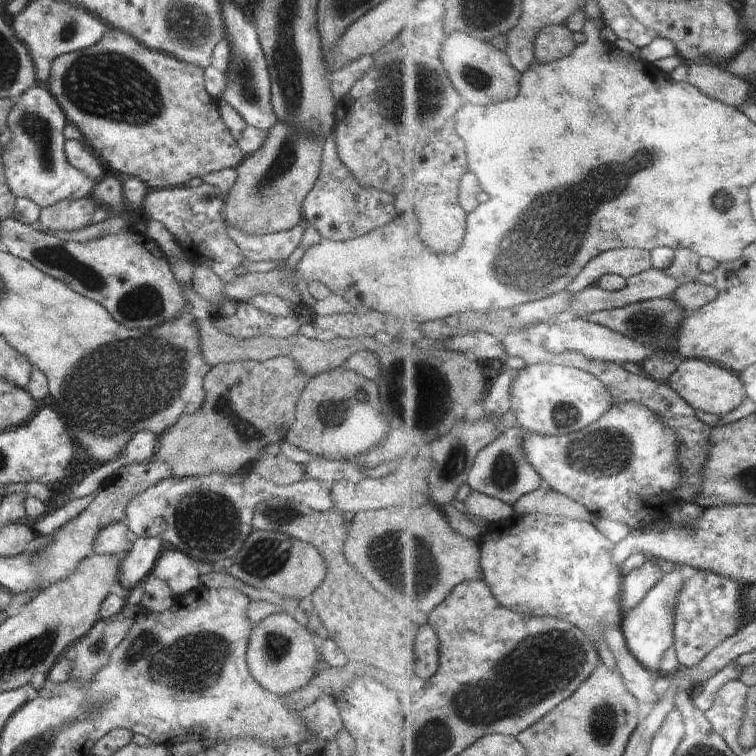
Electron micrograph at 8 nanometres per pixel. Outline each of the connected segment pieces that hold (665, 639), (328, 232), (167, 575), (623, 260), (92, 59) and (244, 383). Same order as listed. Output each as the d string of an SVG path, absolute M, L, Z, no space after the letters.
M676 563L674 566L676 566L674 572L672 574L666 572L665 577L648 593L638 608L624 614L624 634L628 640L628 646L630 646L630 650L634 648L633 653L636 654L640 664L648 666L652 670L660 670L664 654L676 644L674 620L676 620L676 612L678 612L678 598L680 598L686 582L698 574L698 571L689 570L686 566L678 568Z
M333 127L324 143L318 181L306 196L302 206L304 221L312 224L323 238L346 241L359 238L376 228L394 222L394 218L398 218L398 212L400 211L396 208L394 194L377 190L372 186L362 186L358 184L358 180L354 180L352 170L348 170L338 157Z
M167 546L158 554L150 576L166 582L174 595L186 596L197 589L201 574L198 561Z
M620 248L606 254L600 254L574 282L576 292L586 290L590 284L598 284L606 274L622 274L632 279L636 274L647 272L653 268L652 254L642 248Z
M111 28L98 44L56 58L45 86L69 123L81 131L85 143L98 150L112 171L141 179L151 191L185 186L193 178L238 167L246 157L222 121L216 99L205 90L204 69L146 48L122 30Z
M284 356L266 361L242 360L214 366L204 378L204 404L196 414L182 416L174 426L159 436L160 448L153 457L172 470L172 477L192 477L214 472L240 473L250 462L262 455L266 446L280 444L295 420L295 409L302 390L310 378L296 366L296 362Z

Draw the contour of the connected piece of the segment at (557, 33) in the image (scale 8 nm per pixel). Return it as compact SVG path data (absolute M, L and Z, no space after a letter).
M566 24L548 26L538 36L538 62L542 64L550 64L554 60L566 58L574 50L576 50L576 38Z

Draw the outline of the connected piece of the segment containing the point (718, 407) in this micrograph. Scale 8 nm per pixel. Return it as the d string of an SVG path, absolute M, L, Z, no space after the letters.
M684 360L676 373L668 380L670 386L674 386L697 411L725 416L742 406L742 402L749 395L746 392L745 383L739 374L725 366L708 362L708 360Z

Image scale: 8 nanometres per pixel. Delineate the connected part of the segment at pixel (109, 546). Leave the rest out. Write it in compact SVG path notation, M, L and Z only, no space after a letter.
M112 522L108 526L102 526L102 530L96 534L96 540L92 546L93 555L123 556L131 550L133 539L132 533L124 522Z

